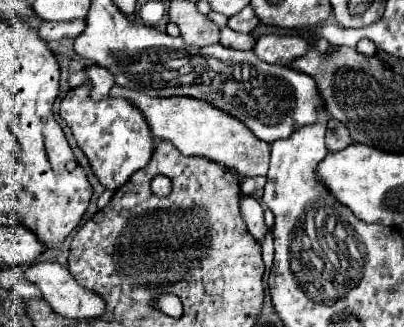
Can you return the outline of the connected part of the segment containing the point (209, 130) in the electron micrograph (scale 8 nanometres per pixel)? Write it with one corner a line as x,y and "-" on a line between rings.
113,86
109,96
111,98
123,96
131,104
135,104
135,108
139,108
139,112
143,112
151,134
159,140
171,142
183,156
201,156
201,158
213,160
233,172
237,172
239,176
265,176
267,174
271,146
257,140
253,136
253,132
249,132
249,128
245,128
245,124
241,124
233,116
217,110
215,106
211,106
203,100
185,98
185,96
151,98
151,96
145,96
143,92
137,92
131,88
121,88
121,86

